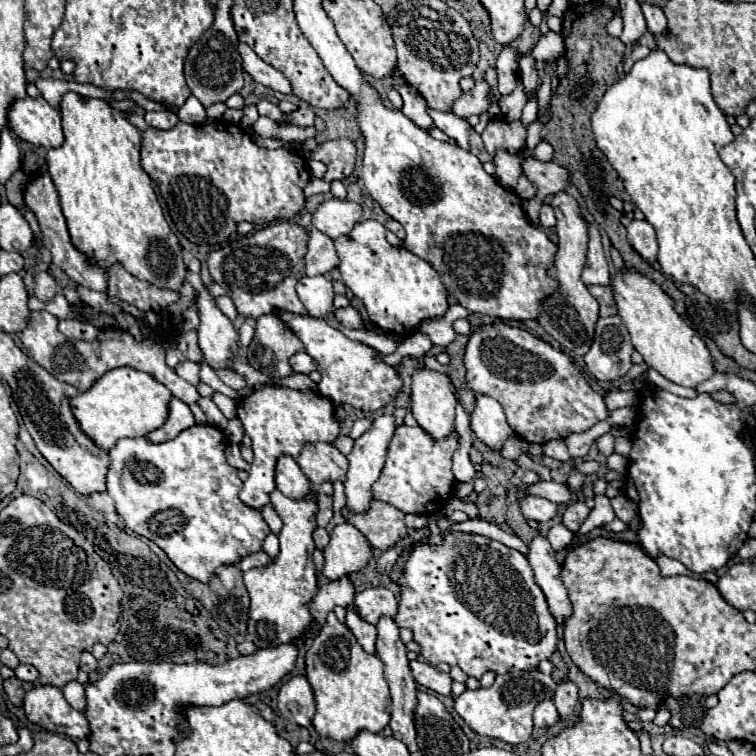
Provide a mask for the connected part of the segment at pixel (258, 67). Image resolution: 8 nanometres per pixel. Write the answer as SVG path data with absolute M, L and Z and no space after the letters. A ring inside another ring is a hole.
M240 44L238 50L240 50L240 56L242 56L242 66L252 76L254 82L260 82L260 84L272 88L274 92L280 92L280 94L286 94L286 96L292 94L292 86L290 86L288 78L284 78L282 72L268 66L262 58L258 58L252 50L248 50L248 46Z

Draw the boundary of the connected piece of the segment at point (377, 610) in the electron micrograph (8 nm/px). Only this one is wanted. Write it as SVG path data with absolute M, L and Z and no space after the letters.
M366 588L358 592L354 598L354 606L370 624L378 624L382 616L396 618L398 614L398 600L388 588Z

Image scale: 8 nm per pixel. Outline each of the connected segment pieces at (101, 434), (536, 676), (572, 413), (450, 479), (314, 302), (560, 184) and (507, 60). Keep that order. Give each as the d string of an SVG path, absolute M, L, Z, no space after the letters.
M114 368L94 382L86 392L70 398L70 408L80 424L80 430L102 450L110 450L120 438L146 436L160 428L168 416L168 402L172 392L146 372L132 368Z
M538 670L502 674L496 676L490 688L478 688L478 690L466 688L460 696L454 698L454 710L476 734L496 738L506 744L520 744L526 742L532 734L532 710L544 698L546 692L548 698L552 698L554 690L556 690L556 682Z
M492 324L478 328L476 332L470 334L464 364L466 364L468 386L472 386L476 394L488 394L496 398L504 408L510 428L528 442L544 444L554 438L566 438L572 432L586 432L596 422L608 418L604 398L592 390L592 386L588 384L584 374L576 368L572 358L560 350L554 350L550 344L536 338L528 330L512 328L506 324L496 326Z
M420 426L396 428L380 480L372 486L374 498L392 504L404 514L432 514L440 510L454 492L456 478L452 474L452 456L458 448L458 438L456 430L452 430L444 440L434 440Z
M302 276L296 284L296 292L308 314L314 318L322 318L334 310L334 290L332 282L326 276Z
M526 158L522 162L524 174L538 186L538 198L544 200L548 194L566 192L570 184L570 172L554 162L538 162L534 158Z
M506 46L498 60L496 60L496 72L498 72L498 92L510 94L520 78L520 64L518 64L518 50L514 46Z

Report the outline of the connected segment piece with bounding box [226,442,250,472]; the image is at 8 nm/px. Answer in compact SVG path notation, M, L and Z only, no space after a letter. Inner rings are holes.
M228 442L226 458L228 458L228 464L230 464L230 466L234 466L234 468L238 468L238 470L244 470L244 472L248 472L248 470L250 470L250 464L248 464L248 462L244 462L244 460L242 460L242 456L240 456L238 444Z

